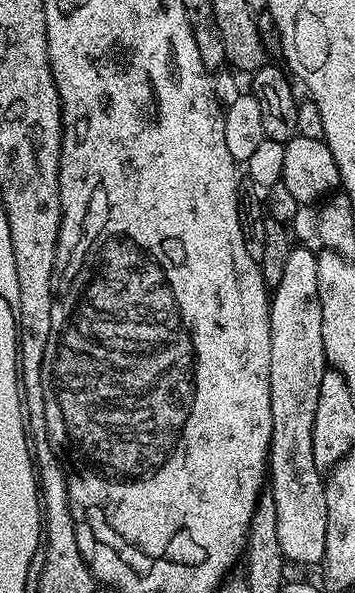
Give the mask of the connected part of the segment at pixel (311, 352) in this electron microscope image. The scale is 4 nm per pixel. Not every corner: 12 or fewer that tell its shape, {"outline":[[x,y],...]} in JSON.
{"outline":[[291,248],[271,296],[268,491],[284,559],[328,537],[312,457],[328,364],[318,259]]}

